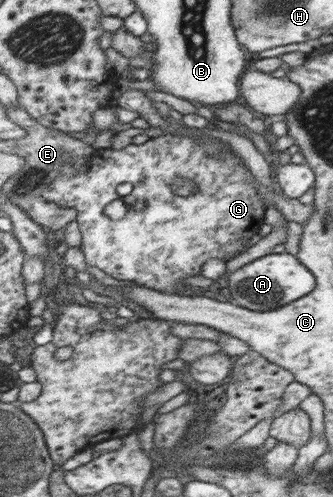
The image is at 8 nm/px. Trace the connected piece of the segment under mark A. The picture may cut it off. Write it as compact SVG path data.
M271 253L258 259L249 260L245 266L232 272L229 277L229 290L236 304L249 310L270 311L313 292L316 277L309 272L296 255Z

